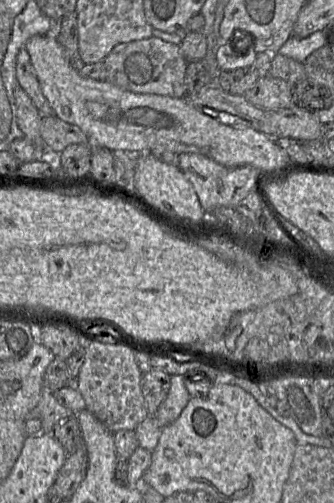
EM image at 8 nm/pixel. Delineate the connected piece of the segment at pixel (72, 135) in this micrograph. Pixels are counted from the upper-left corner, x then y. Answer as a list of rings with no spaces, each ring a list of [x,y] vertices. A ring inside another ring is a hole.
[[[56,116],[42,118],[40,134],[47,150],[54,156],[71,144],[89,144],[87,135],[78,126]]]

